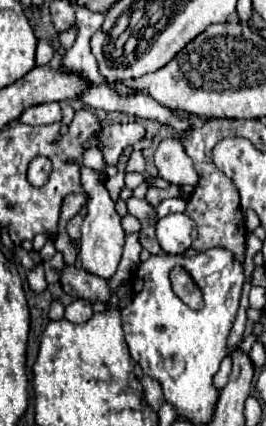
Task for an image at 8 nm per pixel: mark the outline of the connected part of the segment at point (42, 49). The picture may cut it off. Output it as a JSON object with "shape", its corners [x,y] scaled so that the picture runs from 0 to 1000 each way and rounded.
{"shape":[[[150,96],[135,113],[135,153],[173,153],[203,129],[203,115],[184,96]]]}

